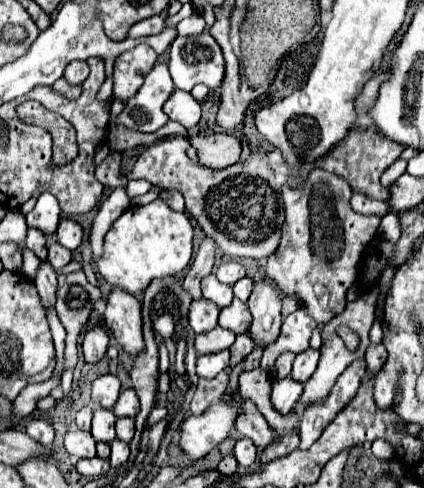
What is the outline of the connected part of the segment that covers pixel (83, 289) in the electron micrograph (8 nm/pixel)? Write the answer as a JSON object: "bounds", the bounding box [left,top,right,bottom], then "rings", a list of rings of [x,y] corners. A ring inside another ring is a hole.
{"bounds":[57,271,101,369],"rings":[[[83,271],[59,275],[57,315],[67,329],[65,339],[65,369],[77,363],[77,337],[89,319],[93,303],[101,297],[99,287],[91,287]]]}

